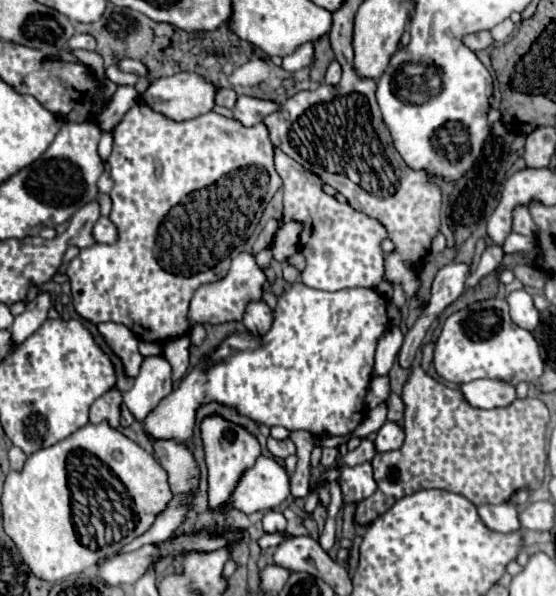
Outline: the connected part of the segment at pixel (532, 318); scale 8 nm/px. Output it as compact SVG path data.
M520 289L520 291L512 291L506 299L510 303L512 321L526 331L534 331L534 327L540 321L540 315L538 315L538 309L532 303L532 297L524 289Z

